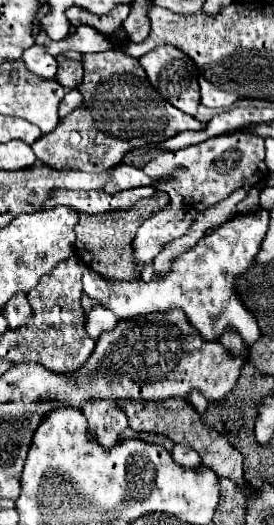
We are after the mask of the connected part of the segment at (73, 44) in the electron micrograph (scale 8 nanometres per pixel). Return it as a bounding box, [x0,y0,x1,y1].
[37,26,109,56]

